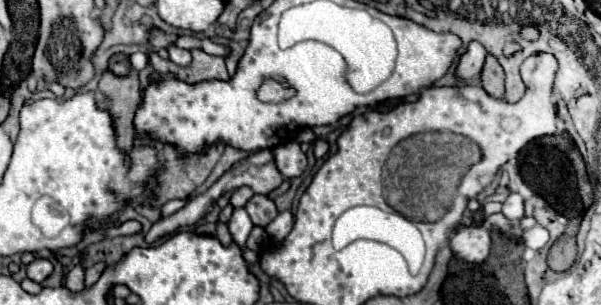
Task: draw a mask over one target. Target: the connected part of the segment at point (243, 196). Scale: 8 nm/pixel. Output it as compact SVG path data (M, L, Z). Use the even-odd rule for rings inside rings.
M240 186L234 194L232 194L232 200L230 200L230 204L234 206L234 208L240 208L240 206L246 206L246 202L250 200L254 196L254 192L248 188L248 186Z

